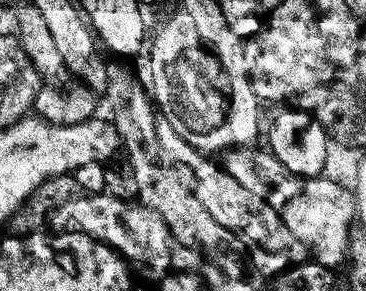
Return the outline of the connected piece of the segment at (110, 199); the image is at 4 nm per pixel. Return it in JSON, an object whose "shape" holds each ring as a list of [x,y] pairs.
{"shape":[[[107,192],[81,193],[78,198],[66,200],[62,208],[52,213],[50,226],[53,231],[61,234],[85,234],[94,240],[105,242],[129,263],[141,262],[152,270],[160,270],[159,272],[196,272],[202,266],[200,251],[180,244],[157,212],[141,206],[136,200],[125,200]]]}

